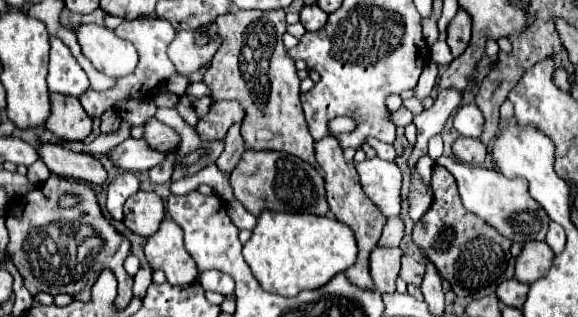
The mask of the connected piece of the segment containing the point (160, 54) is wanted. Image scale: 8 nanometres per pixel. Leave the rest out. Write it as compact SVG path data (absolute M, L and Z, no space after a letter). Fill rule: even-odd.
M139 17L135 21L123 21L115 29L115 33L119 37L123 37L123 39L131 39L133 41L133 45L135 45L135 49L139 53L139 65L137 65L137 69L131 75L127 75L123 79L115 79L115 85L111 89L101 91L101 93L97 93L93 89L87 89L79 97L83 109L91 117L101 117L103 111L113 109L123 99L145 99L145 97L151 97L155 93L155 89L159 85L163 85L163 81L169 81L169 77L175 75L175 65L167 57L167 45L175 39L177 31L173 29L173 25L169 21L159 19L159 17Z

